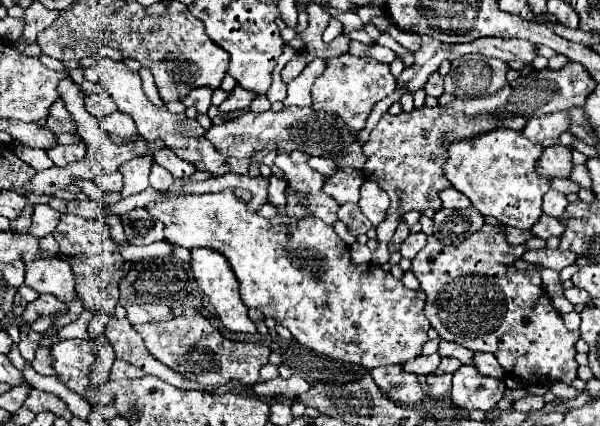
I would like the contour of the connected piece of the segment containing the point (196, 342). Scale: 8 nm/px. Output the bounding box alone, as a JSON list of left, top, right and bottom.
[134,306,270,390]

